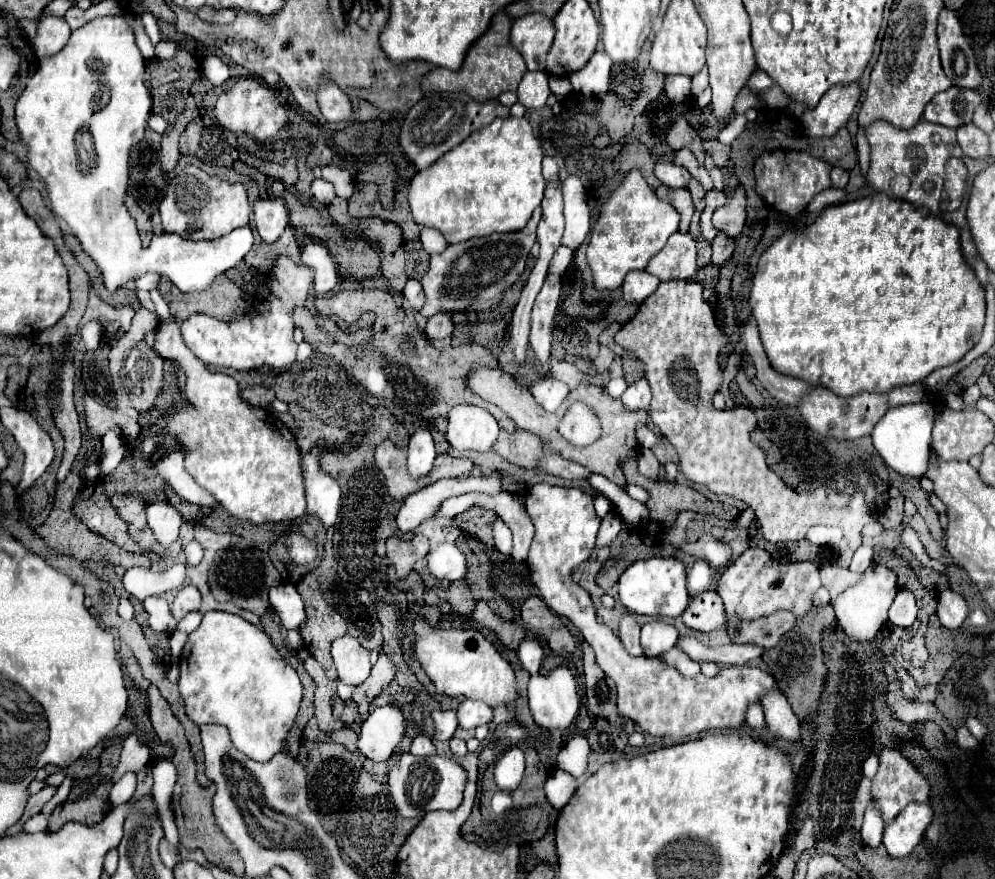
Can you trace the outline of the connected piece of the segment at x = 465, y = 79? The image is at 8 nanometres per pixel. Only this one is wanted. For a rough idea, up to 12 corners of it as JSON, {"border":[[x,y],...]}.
{"border":[[501,10],[463,68],[431,70],[423,90],[493,100],[527,72]]}

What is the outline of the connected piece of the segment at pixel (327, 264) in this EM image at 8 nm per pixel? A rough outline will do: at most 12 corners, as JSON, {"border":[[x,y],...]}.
{"border":[[311,240],[299,260],[315,272],[315,290],[329,296],[337,284],[327,247]]}

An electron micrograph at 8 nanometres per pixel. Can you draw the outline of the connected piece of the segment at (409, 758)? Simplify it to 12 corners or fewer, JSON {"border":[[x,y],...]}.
{"border":[[403,754],[387,786],[397,812],[457,810],[467,784],[453,758]]}

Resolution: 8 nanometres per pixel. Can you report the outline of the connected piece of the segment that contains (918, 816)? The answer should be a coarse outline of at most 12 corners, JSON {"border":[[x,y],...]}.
{"border":[[911,802],[885,826],[889,856],[905,858],[933,818],[929,804]]}

